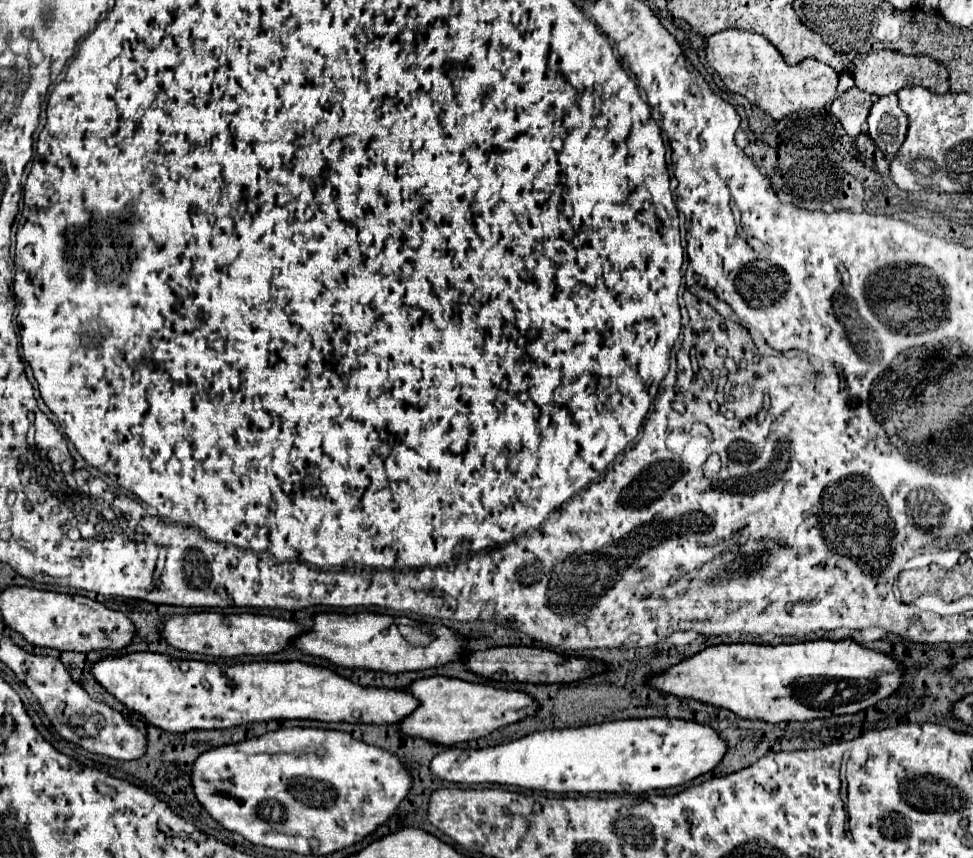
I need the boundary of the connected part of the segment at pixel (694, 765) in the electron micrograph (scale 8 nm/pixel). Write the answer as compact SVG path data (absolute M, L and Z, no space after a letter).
M638 718L638 720L616 720L582 728L564 728L564 730L542 730L528 734L520 740L488 746L480 750L472 748L448 748L440 752L430 770L442 780L456 784L500 784L500 786L518 786L528 790L546 790L552 794L564 792L616 792L616 794L640 794L648 790L676 788L692 782L694 778L710 772L724 758L728 744L720 740L714 728L706 724L686 722L680 718Z

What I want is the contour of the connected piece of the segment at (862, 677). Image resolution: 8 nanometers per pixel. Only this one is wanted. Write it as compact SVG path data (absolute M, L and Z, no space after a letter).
M814 640L778 646L708 646L668 672L652 676L650 684L666 694L720 706L742 718L786 722L856 714L892 696L900 680L904 680L904 666L892 654L864 648L854 640Z

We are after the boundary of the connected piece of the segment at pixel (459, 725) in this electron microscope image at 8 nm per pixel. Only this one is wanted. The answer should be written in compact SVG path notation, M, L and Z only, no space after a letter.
M422 678L410 684L408 692L412 692L420 700L420 706L412 712L412 716L408 716L408 720L404 718L398 728L408 736L422 736L444 746L488 736L502 726L520 722L536 714L536 700L532 700L532 696L528 696L526 692L492 688L490 684L472 684L458 678Z

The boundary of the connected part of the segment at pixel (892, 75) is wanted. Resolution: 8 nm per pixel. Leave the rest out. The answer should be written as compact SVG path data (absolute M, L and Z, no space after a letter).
M880 50L880 52L868 52L868 54L858 54L854 58L854 80L856 86L862 88L868 94L884 96L898 92L904 86L916 84L930 88L936 94L946 94L950 90L950 80L948 80L948 70L940 66L940 62L930 60L928 56L916 56L916 54L902 54L896 50Z

